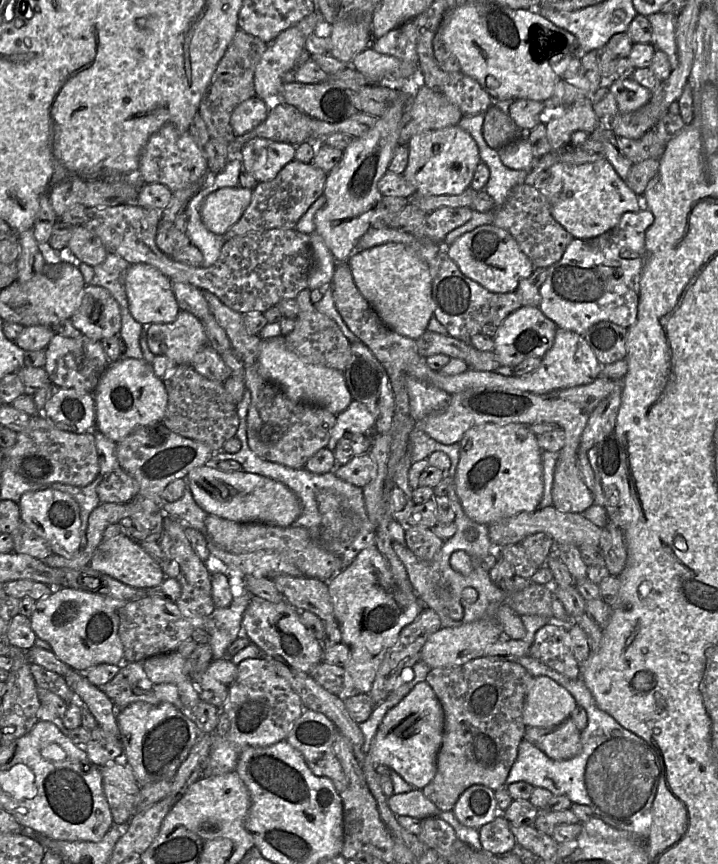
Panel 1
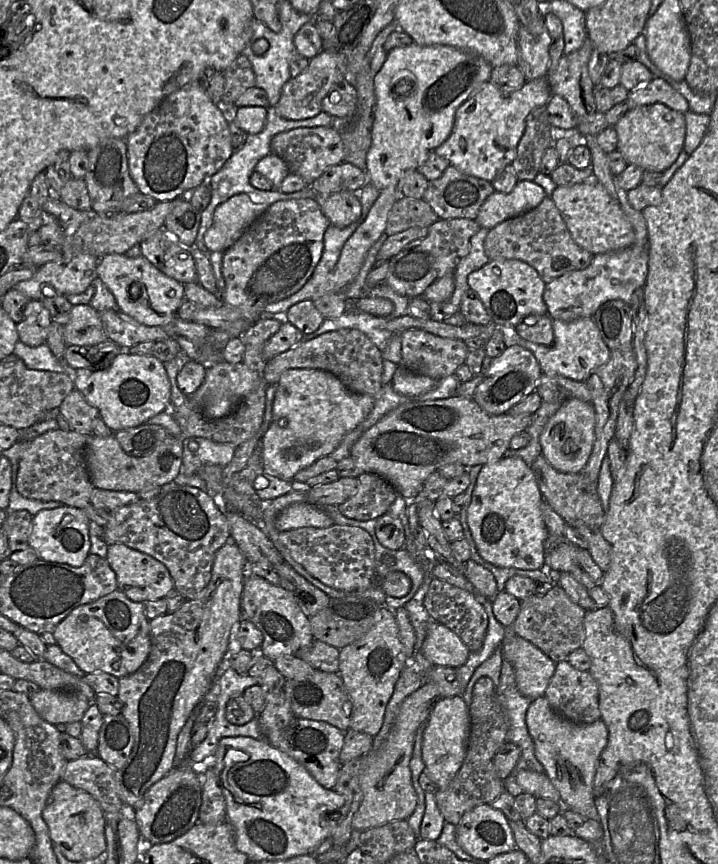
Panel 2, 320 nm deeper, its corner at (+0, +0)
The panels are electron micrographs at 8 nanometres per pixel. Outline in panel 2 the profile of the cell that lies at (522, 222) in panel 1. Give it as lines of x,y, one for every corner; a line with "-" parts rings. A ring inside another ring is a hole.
546,196
534,209
489,229
484,249
489,259
518,259
528,263
546,284
567,272
585,269
594,257
573,240
550,196

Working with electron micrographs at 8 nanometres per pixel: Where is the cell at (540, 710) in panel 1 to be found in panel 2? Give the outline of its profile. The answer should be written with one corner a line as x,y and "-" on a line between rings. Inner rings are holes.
546,696
531,701
526,723
534,742
535,756
543,765
548,778
561,795
564,807
578,809
581,800
594,801
594,777
601,762
601,753
608,742
608,728
602,719
580,724
559,715

